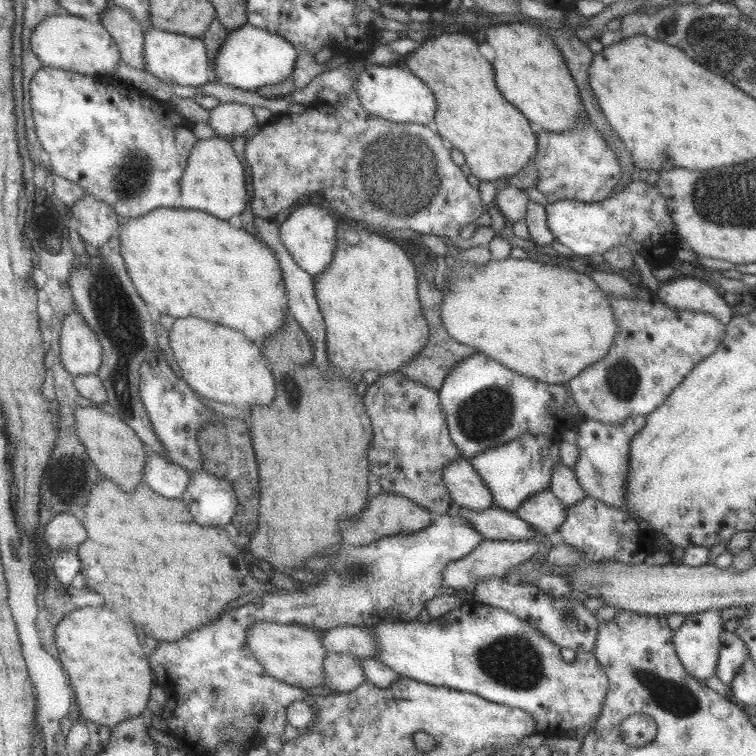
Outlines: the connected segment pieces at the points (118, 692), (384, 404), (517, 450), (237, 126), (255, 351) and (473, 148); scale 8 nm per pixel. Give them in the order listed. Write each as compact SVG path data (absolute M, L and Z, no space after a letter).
M91 606L71 611L56 626L56 643L85 718L112 730L147 710L156 677L148 656L150 652L145 654L137 628L127 612Z
M397 371L380 376L367 386L363 395L374 428L374 439L369 450L371 474L377 477L383 490L406 496L414 500L415 504L422 505L436 514L445 514L453 500L443 483L443 468L455 460L465 459L465 456L462 456L460 449L451 439L438 391L427 388L426 385L419 384Z
M522 434L496 447L486 448L468 460L483 484L489 489L492 506L514 511L528 496L547 489L553 466L561 464L558 444L536 434Z
M220 103L211 111L208 124L217 136L232 138L244 135L249 128L259 126L254 107L239 103Z
M199 317L177 319L169 332L169 344L175 360L183 372L183 378L197 394L225 404L248 408L253 405L269 406L277 396L278 385L264 346L252 341L245 333L223 324Z
M440 29L434 34L426 35L422 43L405 56L403 63L424 81L437 99L437 111L434 121L439 136L448 140L449 146L462 152L474 181L494 182L502 176L517 174L536 151L536 134L529 129L528 120L509 104L497 90L493 68L479 52L473 38L460 32L448 33Z

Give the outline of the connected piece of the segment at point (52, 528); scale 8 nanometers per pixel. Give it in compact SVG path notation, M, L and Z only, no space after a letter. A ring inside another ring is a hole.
M58 514L44 528L43 540L55 553L67 551L87 540L87 530L73 514Z

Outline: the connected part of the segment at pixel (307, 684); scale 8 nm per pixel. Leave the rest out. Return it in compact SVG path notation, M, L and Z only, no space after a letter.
M259 622L250 626L250 630L246 632L246 640L259 658L259 663L275 679L301 689L325 686L326 659L329 654L313 628L297 623Z

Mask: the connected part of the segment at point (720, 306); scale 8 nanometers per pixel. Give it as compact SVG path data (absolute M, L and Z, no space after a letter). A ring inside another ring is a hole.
M702 275L697 278L675 276L667 284L657 287L655 293L663 304L676 309L708 312L725 325L732 318L733 311L709 285L709 279Z

